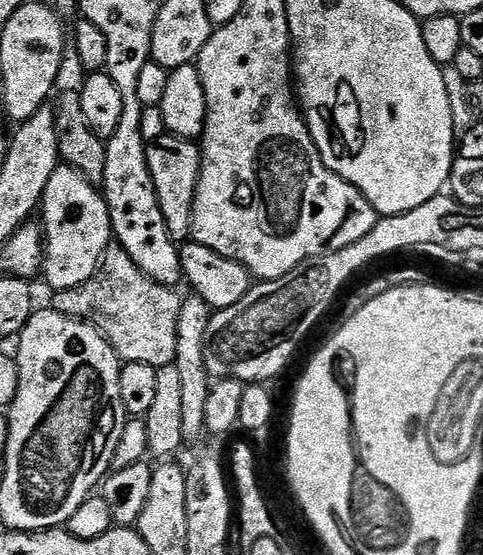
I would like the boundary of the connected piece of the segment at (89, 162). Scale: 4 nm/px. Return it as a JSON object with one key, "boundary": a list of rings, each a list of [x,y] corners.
{"boundary":[[[67,48],[62,54],[60,72],[56,76],[56,84],[52,95],[52,105],[56,116],[56,140],[58,141],[58,156],[65,165],[76,168],[96,187],[102,186],[104,180],[104,160],[106,159],[106,144],[103,139],[88,128],[88,119],[84,117],[84,104],[80,99],[84,96],[84,84],[87,72],[80,56],[73,48]]]}

